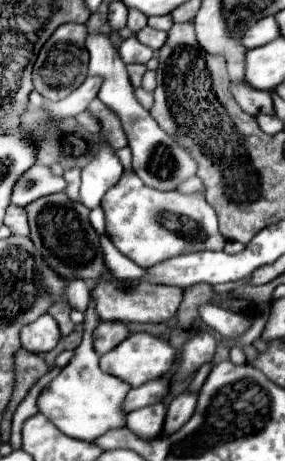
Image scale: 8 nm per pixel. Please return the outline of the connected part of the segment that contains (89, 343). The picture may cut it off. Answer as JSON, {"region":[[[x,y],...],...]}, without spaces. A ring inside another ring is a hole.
{"region":[[[91,284],[91,300],[89,300],[89,310],[85,310],[85,322],[83,322],[83,342],[75,350],[73,360],[61,370],[61,374],[41,392],[39,396],[39,410],[55,426],[59,426],[61,432],[89,440],[93,442],[95,438],[103,436],[105,432],[113,428],[125,428],[127,424],[127,412],[123,410],[123,402],[131,386],[111,374],[103,374],[99,368],[99,354],[93,348],[93,328],[99,326],[101,318],[95,310],[95,298],[93,298],[93,284]]]}

